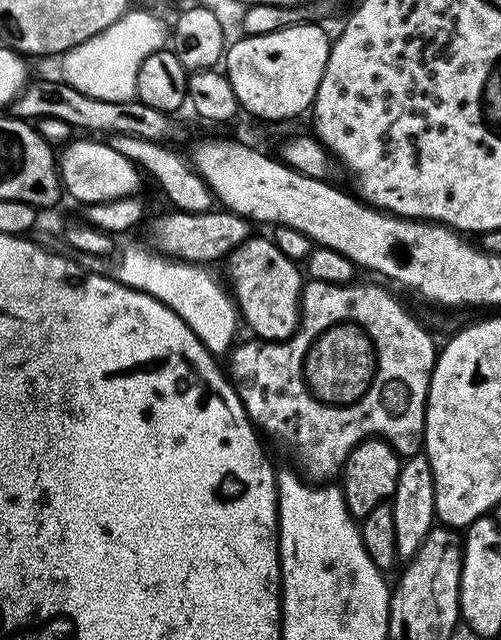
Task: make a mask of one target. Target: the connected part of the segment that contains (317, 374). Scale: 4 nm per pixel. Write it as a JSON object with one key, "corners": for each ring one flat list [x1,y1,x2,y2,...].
{"corners":[[327,323,323,329,319,329,319,335,313,335,309,345,305,347,305,361,307,361,307,371,305,371,305,393,315,405,321,409,337,411,341,407,345,409,355,409,369,397,369,393,377,393,377,363,371,357,371,347,367,341,353,329,353,327,339,327,337,323]]}

